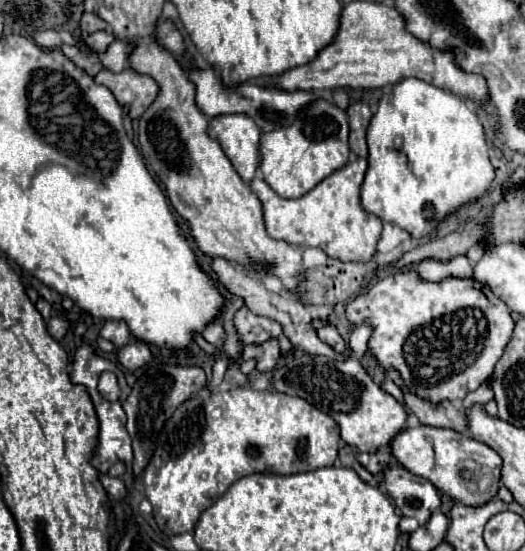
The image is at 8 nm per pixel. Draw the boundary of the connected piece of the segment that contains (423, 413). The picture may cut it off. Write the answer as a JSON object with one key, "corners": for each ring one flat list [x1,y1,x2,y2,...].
{"corners":[[389,371,385,373,387,377,391,377,405,393,405,403,407,407,419,417,419,421,423,425,431,425,431,427,449,427,449,429,455,429,459,433,467,433,467,415,465,411,461,411,459,407,455,407,453,403,449,401,443,401,443,403,429,403,425,399,419,399,417,395,411,395,407,393,407,389,403,387,403,381,399,377,397,371]]}

